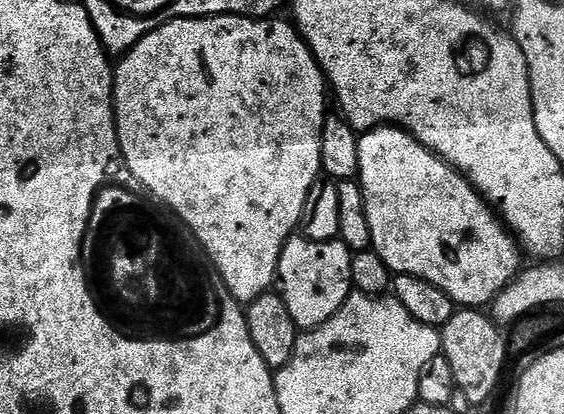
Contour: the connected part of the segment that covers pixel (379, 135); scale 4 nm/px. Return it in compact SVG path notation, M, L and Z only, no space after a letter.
M385 126L363 133L358 146L358 162L358 183L366 202L366 219L370 221L371 251L377 252L394 274L422 278L438 286L453 304L477 310L491 305L496 295L520 275L522 249L492 205L457 168L451 168L442 157L435 156L410 132Z

